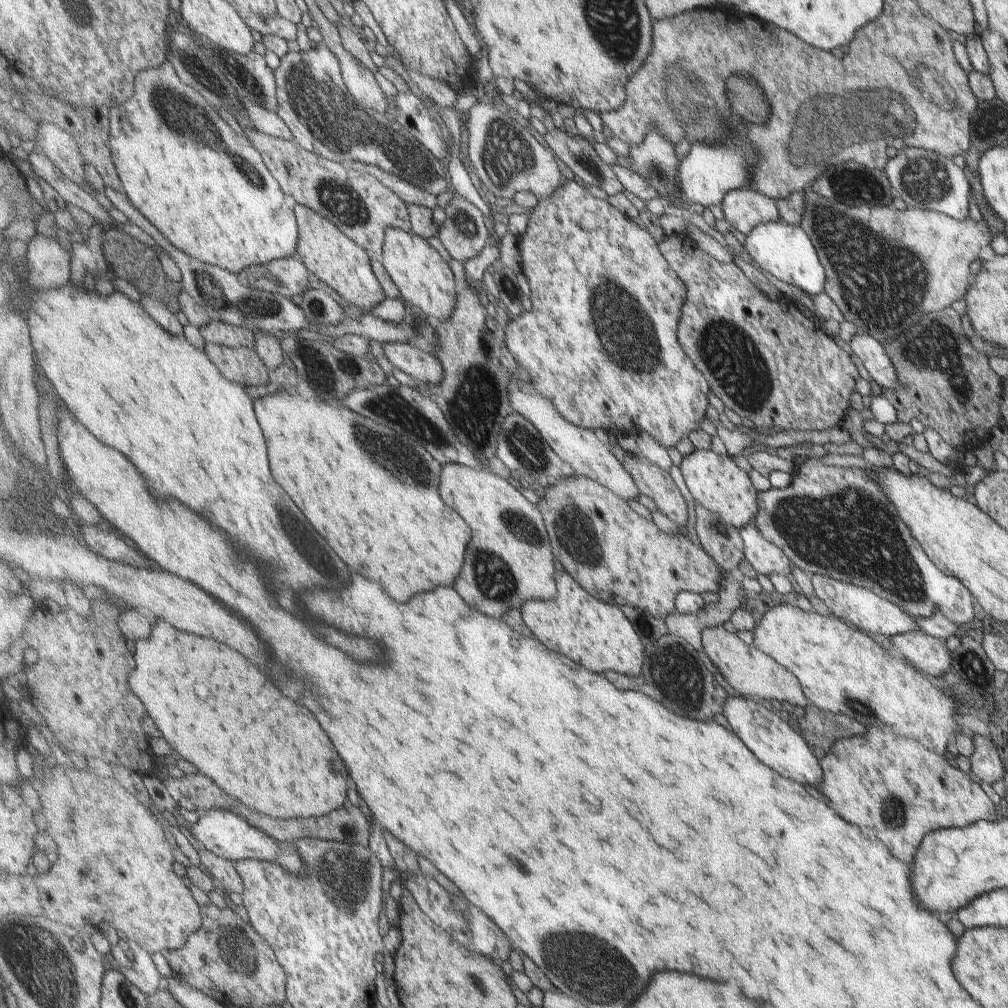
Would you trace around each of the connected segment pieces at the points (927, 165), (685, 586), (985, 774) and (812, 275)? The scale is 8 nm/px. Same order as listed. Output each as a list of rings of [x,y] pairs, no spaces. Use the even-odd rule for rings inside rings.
[[[903,148],[897,152],[894,158],[889,158],[884,174],[891,189],[897,192],[901,201],[908,208],[930,209],[956,220],[965,219],[967,212],[969,212],[967,210],[967,206],[969,206],[969,182],[965,172],[961,168],[957,168],[951,160],[947,160],[939,154],[921,148]]]
[[[575,475],[563,478],[554,486],[547,487],[545,496],[538,506],[545,514],[545,524],[553,542],[553,553],[571,574],[595,598],[621,606],[633,606],[647,610],[654,618],[665,619],[675,612],[678,593],[688,591],[717,592],[720,589],[721,574],[715,562],[681,532],[673,535],[657,530],[653,520],[639,516],[623,498],[619,498],[608,487],[588,477]]]
[[[978,736],[971,738],[974,745],[971,760],[971,771],[978,781],[991,785],[1004,778],[1004,770],[997,750],[989,737]]]
[[[778,220],[753,226],[749,234],[745,234],[742,248],[758,266],[777,280],[796,286],[809,296],[823,292],[826,285],[823,268],[815,256],[811,240],[798,225],[793,226]]]

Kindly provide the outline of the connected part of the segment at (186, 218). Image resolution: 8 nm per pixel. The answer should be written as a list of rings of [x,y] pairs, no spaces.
[[[169,60],[156,69],[141,71],[136,85],[137,92],[129,102],[109,106],[111,160],[130,204],[176,248],[232,273],[297,256],[301,238],[297,201],[285,194],[249,137],[237,134],[217,114],[217,108],[210,106],[195,88],[181,82]]]

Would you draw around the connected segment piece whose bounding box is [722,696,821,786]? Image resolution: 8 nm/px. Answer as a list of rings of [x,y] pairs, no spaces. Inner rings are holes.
[[[727,696],[722,706],[722,715],[725,717],[731,730],[745,738],[745,746],[765,762],[765,766],[773,766],[777,774],[785,774],[795,782],[805,782],[809,786],[817,786],[821,782],[821,770],[817,766],[815,756],[807,750],[807,744],[799,734],[795,734],[777,714],[771,710],[755,704],[755,699],[743,696]]]

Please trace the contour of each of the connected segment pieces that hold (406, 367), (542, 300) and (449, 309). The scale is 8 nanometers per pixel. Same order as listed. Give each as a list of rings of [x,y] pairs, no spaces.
[[[407,342],[384,343],[383,350],[390,364],[416,382],[435,385],[445,378],[443,364],[434,351],[425,352]]]
[[[575,179],[568,180],[551,197],[540,198],[536,209],[528,215],[529,222],[523,236],[519,237],[518,246],[522,256],[521,272],[526,276],[530,287],[532,301],[531,310],[523,310],[521,314],[515,314],[513,319],[503,322],[505,330],[505,344],[509,352],[513,354],[519,369],[526,373],[526,380],[535,386],[535,390],[545,396],[549,402],[563,411],[565,418],[568,418],[575,426],[590,429],[603,429],[606,431],[619,431],[620,433],[633,433],[640,435],[647,433],[657,440],[663,448],[673,447],[682,437],[687,437],[689,432],[693,432],[699,427],[699,422],[705,414],[707,406],[708,382],[695,368],[695,364],[687,358],[685,352],[681,350],[677,342],[677,320],[681,314],[681,304],[685,300],[685,284],[667,266],[665,256],[659,254],[655,240],[649,236],[646,228],[641,228],[629,216],[626,216],[611,204],[610,200],[595,198],[589,187],[581,186]]]
[[[389,228],[384,252],[380,256],[387,272],[397,284],[404,301],[424,313],[434,322],[448,321],[453,316],[457,304],[457,284],[449,262],[420,235],[412,230]]]

